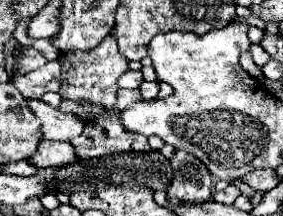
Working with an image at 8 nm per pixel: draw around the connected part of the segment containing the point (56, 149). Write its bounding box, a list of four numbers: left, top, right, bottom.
[29,140,79,168]

